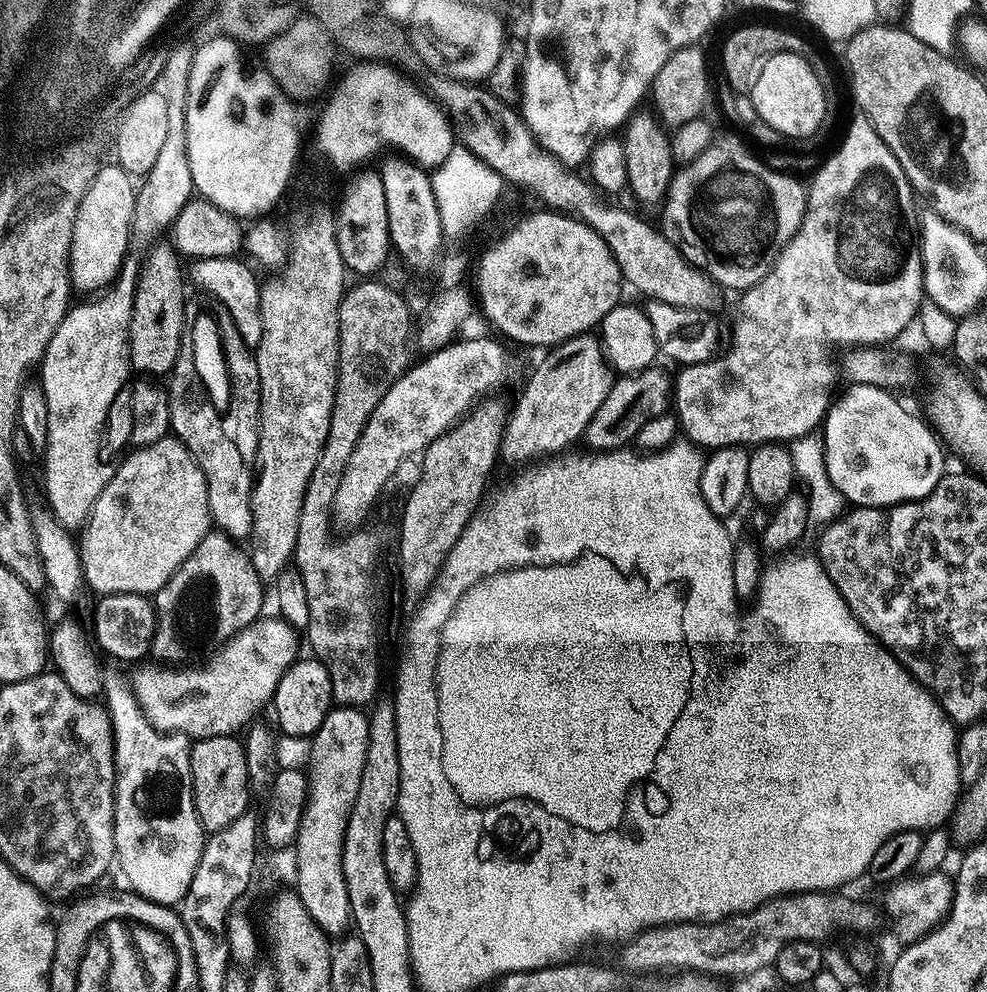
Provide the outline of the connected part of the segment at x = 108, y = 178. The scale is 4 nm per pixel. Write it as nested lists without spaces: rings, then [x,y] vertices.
[[[114,162],[109,164],[98,168],[96,177],[90,182],[89,189],[78,206],[72,253],[68,259],[72,265],[72,286],[76,290],[103,289],[119,275],[124,257],[128,254],[128,239],[132,233],[130,222],[134,214],[137,185],[133,177],[126,170],[122,170],[120,165]]]

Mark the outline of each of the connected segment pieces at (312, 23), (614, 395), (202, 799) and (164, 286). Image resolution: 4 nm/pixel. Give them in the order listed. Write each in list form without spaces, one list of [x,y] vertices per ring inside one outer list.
[[[297,18],[293,20],[290,27],[282,30],[275,38],[263,45],[264,60],[262,60],[262,64],[272,75],[274,82],[278,82],[280,89],[293,102],[301,102],[300,100],[314,99],[320,91],[323,93],[329,87],[330,81],[333,79],[332,63],[336,60],[335,51],[337,52],[334,41],[329,36],[328,29],[319,19]]]
[[[660,366],[644,368],[641,372],[621,375],[613,379],[612,389],[602,398],[602,406],[594,410],[594,418],[586,426],[582,437],[593,453],[615,452],[623,449],[651,420],[656,420],[670,408],[670,376]]]
[[[235,735],[207,736],[192,744],[190,754],[192,771],[192,802],[205,833],[221,832],[249,811],[248,767],[244,745]]]
[[[160,242],[148,253],[136,280],[134,310],[128,327],[128,359],[133,373],[148,378],[167,377],[178,356],[184,326],[184,280],[180,277],[181,257],[171,243]]]

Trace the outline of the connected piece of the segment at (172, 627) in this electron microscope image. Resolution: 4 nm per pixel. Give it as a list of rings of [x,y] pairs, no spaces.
[[[209,530],[206,535],[202,538],[202,542],[198,542],[196,549],[188,555],[186,562],[182,562],[182,566],[174,573],[169,580],[163,584],[159,592],[155,593],[154,603],[156,606],[156,622],[154,625],[154,631],[152,634],[152,643],[150,645],[150,656],[151,659],[156,659],[156,662],[196,662],[199,656],[203,658],[211,657],[213,654],[220,651],[225,644],[228,643],[232,637],[239,634],[243,628],[249,628],[251,624],[256,623],[258,617],[261,615],[260,607],[264,604],[264,588],[265,585],[258,578],[258,574],[254,570],[251,559],[247,555],[244,556],[236,548],[237,545],[233,543],[229,537],[225,536],[218,530]]]

